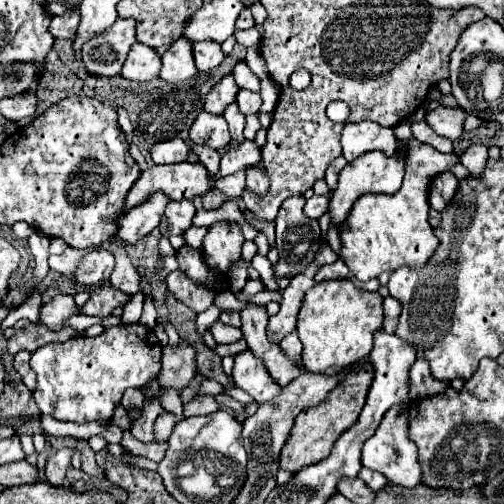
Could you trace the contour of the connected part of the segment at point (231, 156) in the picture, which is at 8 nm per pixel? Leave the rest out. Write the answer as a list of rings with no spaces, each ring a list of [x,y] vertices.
[[[244,140],[244,142],[240,142],[240,144],[230,144],[230,146],[228,146],[228,152],[222,156],[220,172],[218,172],[216,176],[212,176],[210,184],[214,186],[214,180],[216,180],[216,178],[234,174],[234,172],[244,170],[246,166],[252,166],[252,164],[258,164],[258,162],[260,162],[260,150],[256,148],[254,142]]]

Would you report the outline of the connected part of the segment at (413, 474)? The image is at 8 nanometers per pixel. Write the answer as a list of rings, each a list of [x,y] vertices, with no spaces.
[[[398,404],[392,406],[386,416],[382,418],[376,434],[372,438],[368,438],[366,446],[362,446],[362,466],[376,470],[380,474],[386,476],[388,482],[392,484],[400,484],[400,486],[416,486],[420,484],[420,464],[418,464],[418,452],[416,452],[416,444],[408,438],[408,414],[406,414],[406,404]]]

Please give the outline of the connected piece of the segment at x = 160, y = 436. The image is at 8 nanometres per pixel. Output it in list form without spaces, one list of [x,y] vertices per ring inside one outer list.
[[[164,412],[160,414],[160,418],[156,418],[156,426],[154,426],[154,434],[156,434],[156,442],[166,442],[172,428],[176,424],[176,416],[172,412]]]

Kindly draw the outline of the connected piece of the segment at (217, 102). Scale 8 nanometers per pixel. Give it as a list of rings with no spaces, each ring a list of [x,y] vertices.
[[[226,74],[210,92],[208,98],[204,102],[204,110],[210,114],[222,114],[224,108],[236,98],[238,94],[238,86],[234,82],[232,74]]]

